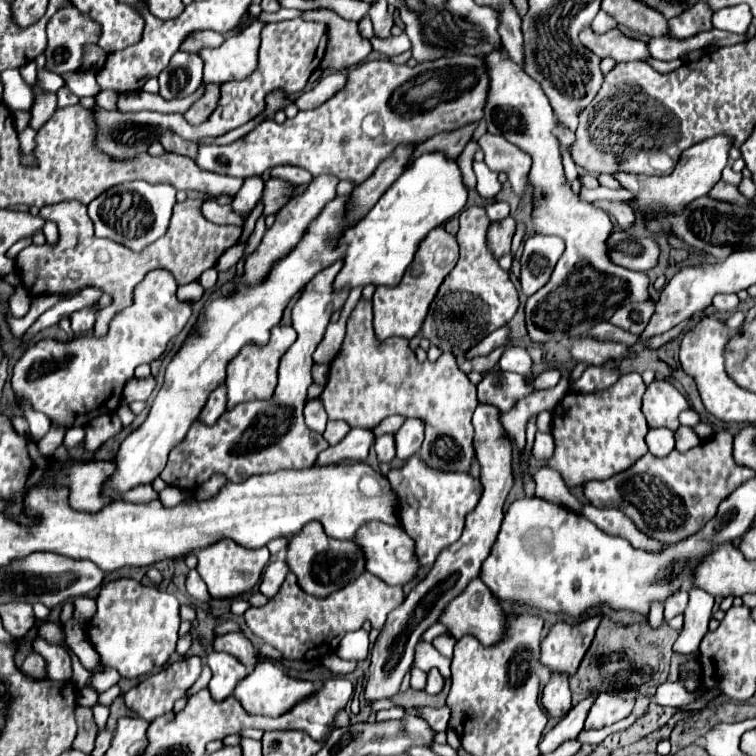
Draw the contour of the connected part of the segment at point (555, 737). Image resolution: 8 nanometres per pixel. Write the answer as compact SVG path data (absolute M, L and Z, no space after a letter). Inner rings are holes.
M589 695L589 697L583 699L577 707L573 707L571 713L565 715L565 717L557 723L557 727L551 729L551 731L545 735L545 739L539 743L539 751L541 751L541 753L551 753L551 751L555 751L561 743L565 743L565 741L569 741L569 739L577 739L577 735L579 735L581 729L583 729L585 717L587 717L591 705L595 703L595 697L597 697L597 695Z

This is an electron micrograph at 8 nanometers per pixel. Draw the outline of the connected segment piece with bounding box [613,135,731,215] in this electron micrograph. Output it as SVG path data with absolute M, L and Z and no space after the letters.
M715 135L709 137L707 141L701 141L699 145L693 145L685 149L685 153L679 157L675 169L671 175L661 175L661 177L639 177L631 173L613 173L613 177L621 183L621 187L631 189L635 195L635 201L643 209L651 209L655 215L665 213L681 213L693 199L707 195L711 187L721 179L721 171L727 165L731 149L731 137L727 135Z

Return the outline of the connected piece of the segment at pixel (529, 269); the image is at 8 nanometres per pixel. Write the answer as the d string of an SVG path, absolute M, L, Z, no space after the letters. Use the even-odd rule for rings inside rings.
M533 235L523 245L521 255L521 285L525 295L537 293L551 277L557 259L563 253L563 243L559 237Z

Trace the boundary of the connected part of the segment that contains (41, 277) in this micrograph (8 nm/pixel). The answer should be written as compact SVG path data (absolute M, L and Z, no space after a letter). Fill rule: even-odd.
M187 197L183 203L177 203L167 233L155 243L147 245L140 253L109 239L97 239L93 233L93 223L87 215L87 207L83 203L61 201L55 205L47 205L41 209L41 215L59 225L59 241L55 245L45 243L41 247L31 245L23 249L15 259L19 279L33 297L39 295L65 297L81 291L83 287L97 287L103 293L111 295L112 304L98 312L93 329L94 335L101 337L107 333L112 318L133 303L134 288L149 271L167 269L175 277L177 285L187 285L199 279L203 271L211 269L217 263L217 259L239 241L241 229L233 225L221 227L207 221L201 215L199 209L201 203L203 199L193 197Z

